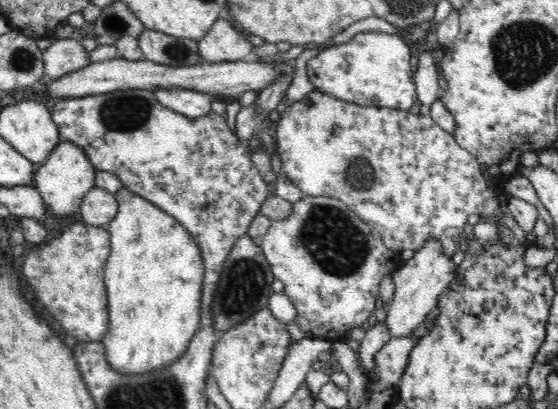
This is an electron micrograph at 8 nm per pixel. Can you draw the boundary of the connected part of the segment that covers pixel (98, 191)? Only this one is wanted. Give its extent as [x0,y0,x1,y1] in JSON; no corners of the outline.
[79,186,118,227]

